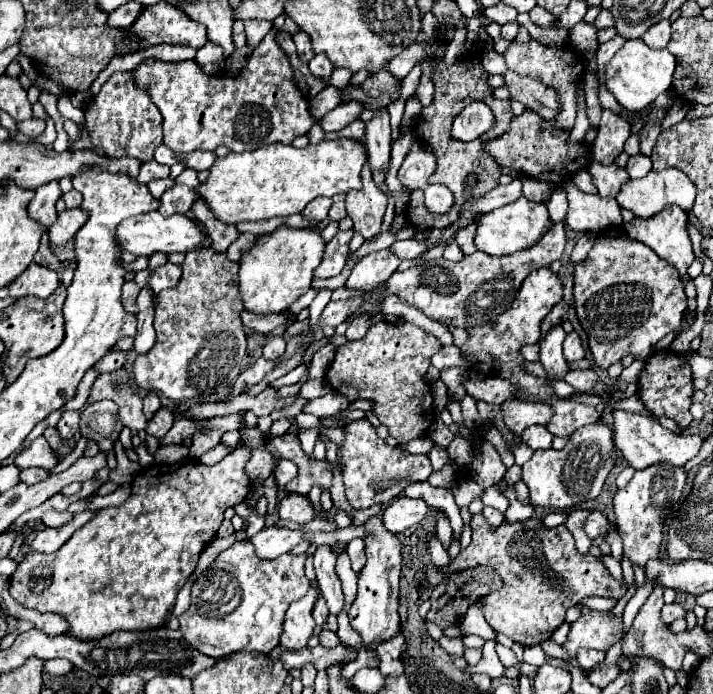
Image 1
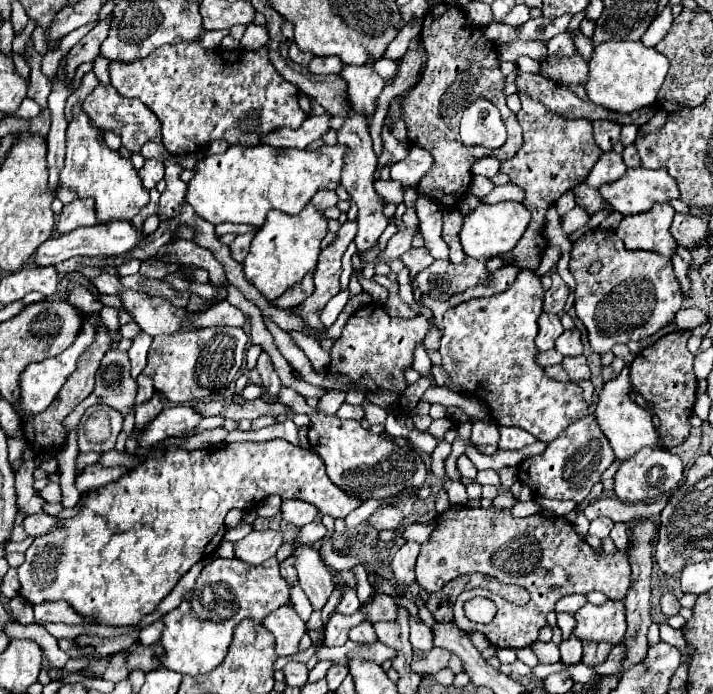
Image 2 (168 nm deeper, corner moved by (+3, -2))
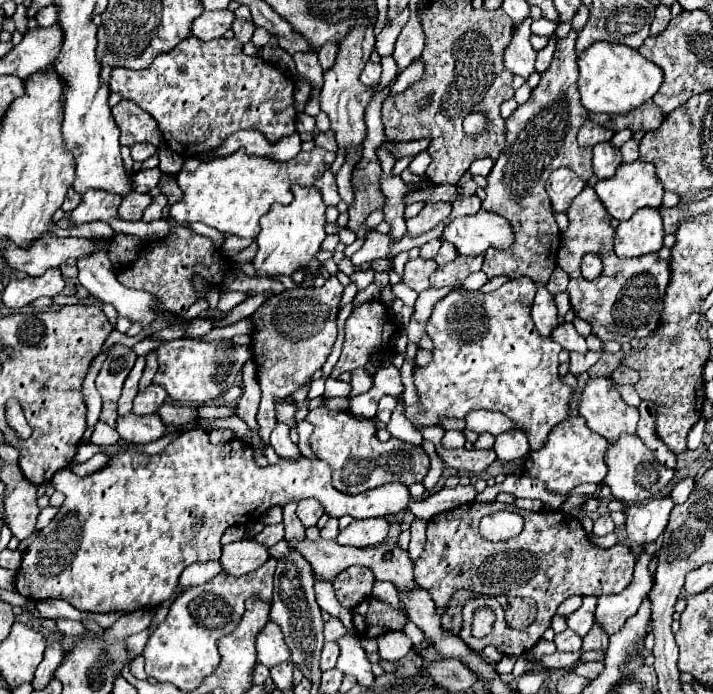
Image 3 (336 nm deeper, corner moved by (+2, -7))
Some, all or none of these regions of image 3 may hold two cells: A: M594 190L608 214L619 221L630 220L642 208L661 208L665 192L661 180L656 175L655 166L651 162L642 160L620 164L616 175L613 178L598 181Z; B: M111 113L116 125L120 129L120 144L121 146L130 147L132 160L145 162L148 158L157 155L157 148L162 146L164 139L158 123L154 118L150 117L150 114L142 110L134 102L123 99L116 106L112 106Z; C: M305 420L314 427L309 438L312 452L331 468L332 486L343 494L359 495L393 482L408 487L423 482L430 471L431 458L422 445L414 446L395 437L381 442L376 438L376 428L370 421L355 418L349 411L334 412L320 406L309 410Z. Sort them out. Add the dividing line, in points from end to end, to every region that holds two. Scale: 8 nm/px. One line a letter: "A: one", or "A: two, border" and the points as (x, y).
A: one
B: two, border (130, 147), (135, 143), (148, 142), (156, 148)
C: one

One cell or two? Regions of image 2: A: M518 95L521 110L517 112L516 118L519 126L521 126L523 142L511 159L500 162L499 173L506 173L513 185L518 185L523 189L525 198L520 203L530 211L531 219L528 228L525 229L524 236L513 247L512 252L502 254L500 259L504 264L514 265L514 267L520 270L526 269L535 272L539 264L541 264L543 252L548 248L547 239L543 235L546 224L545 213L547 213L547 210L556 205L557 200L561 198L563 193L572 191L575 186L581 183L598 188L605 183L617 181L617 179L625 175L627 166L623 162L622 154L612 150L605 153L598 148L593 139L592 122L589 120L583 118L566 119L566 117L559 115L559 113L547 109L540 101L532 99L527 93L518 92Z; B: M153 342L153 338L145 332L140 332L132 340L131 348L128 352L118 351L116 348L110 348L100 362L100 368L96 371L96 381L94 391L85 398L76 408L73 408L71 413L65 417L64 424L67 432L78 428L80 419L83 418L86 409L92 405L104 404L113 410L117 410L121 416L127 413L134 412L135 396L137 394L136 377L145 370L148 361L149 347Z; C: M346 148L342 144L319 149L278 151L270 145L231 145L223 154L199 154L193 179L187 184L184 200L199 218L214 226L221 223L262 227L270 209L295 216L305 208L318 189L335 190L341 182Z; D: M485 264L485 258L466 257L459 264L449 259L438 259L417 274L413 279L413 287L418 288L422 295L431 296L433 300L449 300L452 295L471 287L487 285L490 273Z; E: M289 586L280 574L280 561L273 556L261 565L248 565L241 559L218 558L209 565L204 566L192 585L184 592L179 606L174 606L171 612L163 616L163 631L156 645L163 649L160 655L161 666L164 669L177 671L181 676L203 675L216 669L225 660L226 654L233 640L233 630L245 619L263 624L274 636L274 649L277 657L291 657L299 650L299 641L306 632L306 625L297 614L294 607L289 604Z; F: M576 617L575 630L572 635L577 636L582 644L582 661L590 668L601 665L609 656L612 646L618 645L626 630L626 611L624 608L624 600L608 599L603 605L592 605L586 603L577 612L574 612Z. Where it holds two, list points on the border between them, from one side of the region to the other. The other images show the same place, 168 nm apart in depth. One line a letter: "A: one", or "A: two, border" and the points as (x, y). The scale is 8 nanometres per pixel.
A: two, border (602, 152), (584, 178), (584, 182)
B: two, border (128, 352), (129, 373), (135, 380)
C: one
D: one
E: two, border (288, 603), (282, 604), (273, 610), (262, 623)
F: two, border (581, 640), (607, 640), (612, 645)

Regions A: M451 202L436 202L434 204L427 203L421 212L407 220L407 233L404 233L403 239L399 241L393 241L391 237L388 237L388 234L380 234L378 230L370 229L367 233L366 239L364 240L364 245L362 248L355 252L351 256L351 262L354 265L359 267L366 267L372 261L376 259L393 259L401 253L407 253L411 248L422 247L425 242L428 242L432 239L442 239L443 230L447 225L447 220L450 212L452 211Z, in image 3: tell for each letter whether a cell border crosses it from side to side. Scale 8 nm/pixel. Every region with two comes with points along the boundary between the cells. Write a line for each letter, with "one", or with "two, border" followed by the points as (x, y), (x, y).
A: two, border (445, 222), (441, 221), (431, 229), (416, 236), (410, 236), (406, 233)

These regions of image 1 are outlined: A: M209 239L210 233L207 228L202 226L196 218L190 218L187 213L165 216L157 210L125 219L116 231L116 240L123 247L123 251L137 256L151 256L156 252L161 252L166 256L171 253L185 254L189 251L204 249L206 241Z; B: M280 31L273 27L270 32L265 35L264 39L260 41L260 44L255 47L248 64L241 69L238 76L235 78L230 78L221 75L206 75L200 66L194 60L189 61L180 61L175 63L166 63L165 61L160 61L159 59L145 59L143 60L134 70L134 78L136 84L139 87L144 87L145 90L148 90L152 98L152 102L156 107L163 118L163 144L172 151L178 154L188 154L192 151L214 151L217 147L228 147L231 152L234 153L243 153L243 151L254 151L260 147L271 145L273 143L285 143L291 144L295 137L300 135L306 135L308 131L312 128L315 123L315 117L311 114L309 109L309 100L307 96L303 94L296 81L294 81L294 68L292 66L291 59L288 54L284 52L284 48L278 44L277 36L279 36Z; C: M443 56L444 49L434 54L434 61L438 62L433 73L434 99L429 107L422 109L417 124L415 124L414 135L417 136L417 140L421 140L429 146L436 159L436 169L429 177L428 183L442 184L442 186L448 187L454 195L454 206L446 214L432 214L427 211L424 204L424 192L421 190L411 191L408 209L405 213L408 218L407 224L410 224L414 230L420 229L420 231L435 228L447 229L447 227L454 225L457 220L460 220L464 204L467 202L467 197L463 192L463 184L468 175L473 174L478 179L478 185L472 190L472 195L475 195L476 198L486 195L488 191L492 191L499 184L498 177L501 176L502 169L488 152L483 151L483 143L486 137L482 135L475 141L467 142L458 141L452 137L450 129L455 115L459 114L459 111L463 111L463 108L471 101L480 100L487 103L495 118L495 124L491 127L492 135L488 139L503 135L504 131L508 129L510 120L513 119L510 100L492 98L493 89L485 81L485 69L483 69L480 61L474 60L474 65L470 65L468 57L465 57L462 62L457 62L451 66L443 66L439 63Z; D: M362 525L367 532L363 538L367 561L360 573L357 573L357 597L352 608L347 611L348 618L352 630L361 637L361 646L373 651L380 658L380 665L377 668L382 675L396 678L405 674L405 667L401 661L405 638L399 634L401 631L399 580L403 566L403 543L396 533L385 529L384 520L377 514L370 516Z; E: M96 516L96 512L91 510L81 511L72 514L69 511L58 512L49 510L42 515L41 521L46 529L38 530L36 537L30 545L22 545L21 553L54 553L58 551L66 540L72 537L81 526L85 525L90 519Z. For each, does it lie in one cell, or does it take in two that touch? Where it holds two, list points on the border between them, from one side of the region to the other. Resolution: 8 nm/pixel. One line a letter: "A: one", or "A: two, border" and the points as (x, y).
A: one
B: one
C: one
D: two, border (398, 634), (382, 642), (377, 647), (377, 653)
E: two, border (73, 514), (68, 522), (54, 528), (47, 527)

